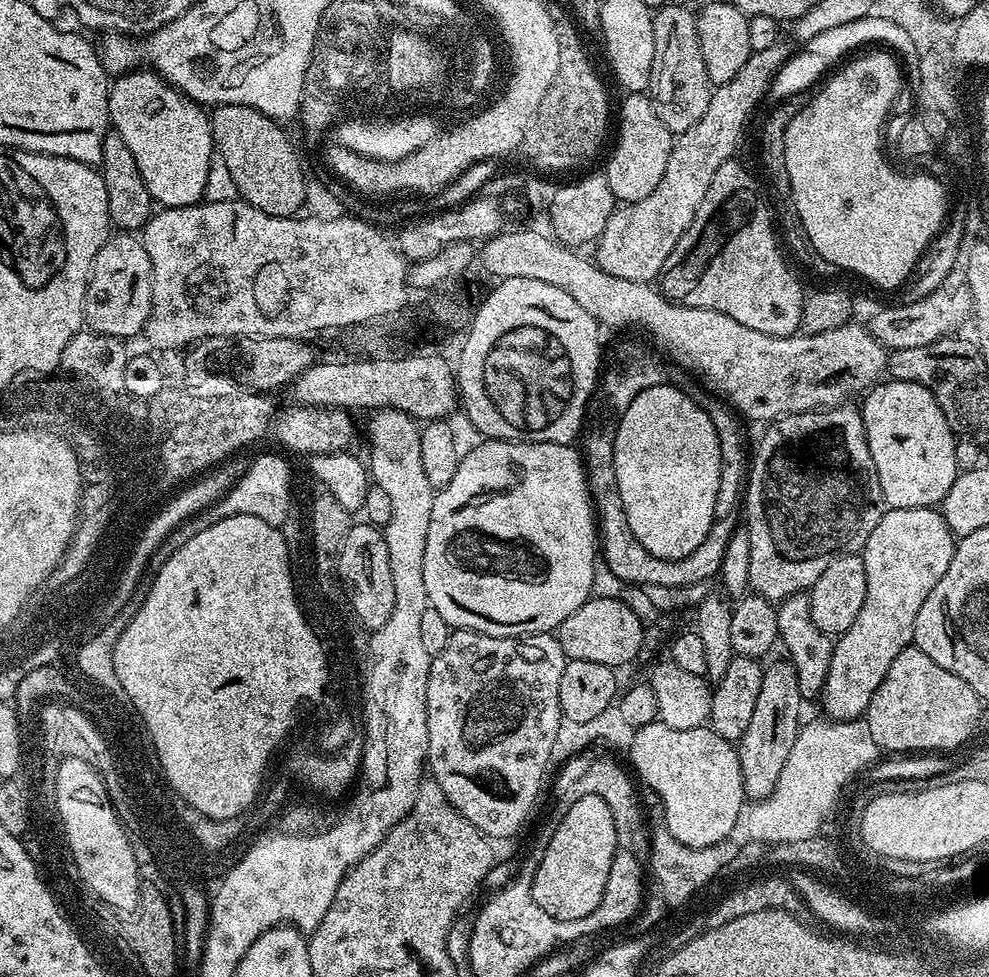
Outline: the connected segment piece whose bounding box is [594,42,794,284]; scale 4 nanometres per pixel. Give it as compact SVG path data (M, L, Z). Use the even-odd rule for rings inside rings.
M777 42L767 50L751 52L746 58L746 66L742 66L730 82L715 85L706 114L702 114L690 130L673 139L670 162L666 162L666 170L654 191L646 194L646 198L638 198L638 202L617 207L610 214L605 229L594 244L594 263L600 271L626 282L643 284L659 277L666 258L670 258L670 250L678 246L678 238L682 238L690 222L694 222L694 214L698 214L698 206L702 206L702 198L706 198L706 190L710 190L710 182L714 182L718 166L733 159L734 142L741 138L752 111L759 106L760 99L764 100L769 95L769 88L780 67L794 56L791 46L784 43Z

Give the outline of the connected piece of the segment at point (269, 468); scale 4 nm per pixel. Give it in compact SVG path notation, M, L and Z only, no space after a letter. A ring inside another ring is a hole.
M268 452L260 456L244 473L239 473L238 479L215 504L207 511L199 512L191 519L177 526L174 540L177 545L185 544L196 532L201 532L215 520L230 518L238 514L250 514L254 518L262 518L270 526L280 528L288 520L288 511L292 508L292 468L280 456Z

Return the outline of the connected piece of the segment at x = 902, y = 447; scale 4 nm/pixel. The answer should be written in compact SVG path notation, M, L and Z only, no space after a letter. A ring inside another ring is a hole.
M889 379L888 384L877 383L863 397L862 415L864 433L874 458L878 482L882 486L884 502L888 508L930 508L946 498L950 486L956 481L956 442L952 427L946 422L934 394L926 386L914 382Z

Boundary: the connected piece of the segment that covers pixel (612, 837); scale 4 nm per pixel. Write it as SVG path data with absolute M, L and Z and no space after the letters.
M598 794L578 798L578 802L574 802L558 822L532 875L534 902L538 902L550 918L586 918L586 914L598 910L598 902L602 902L606 878L610 878L610 866L617 850L614 814L610 806Z

